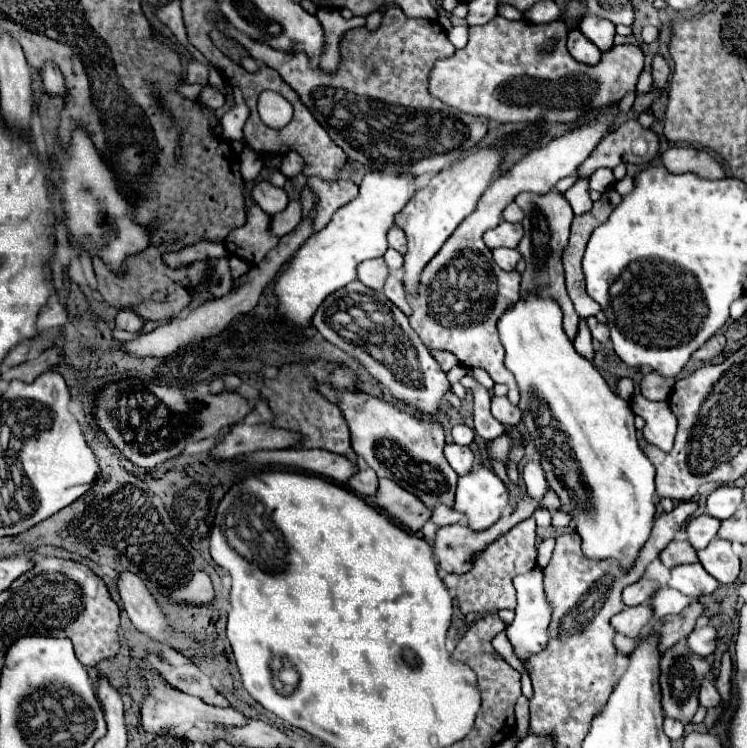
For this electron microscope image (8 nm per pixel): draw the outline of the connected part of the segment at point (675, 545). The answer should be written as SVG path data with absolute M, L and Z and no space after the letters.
M672 540L660 552L660 560L664 562L664 566L674 568L674 566L682 566L682 564L694 564L694 562L698 562L698 556L696 556L696 550L692 548L692 544L688 544L686 540L684 542Z

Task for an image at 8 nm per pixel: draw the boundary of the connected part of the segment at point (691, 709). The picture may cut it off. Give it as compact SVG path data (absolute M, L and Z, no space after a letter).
M680 642L680 644L668 648L662 654L660 670L662 670L660 686L662 686L662 710L664 710L664 716L674 718L674 720L680 720L682 724L690 724L690 720L692 720L692 716L696 714L696 708L698 708L700 680L710 670L710 664L702 656L696 656L686 646L686 642Z

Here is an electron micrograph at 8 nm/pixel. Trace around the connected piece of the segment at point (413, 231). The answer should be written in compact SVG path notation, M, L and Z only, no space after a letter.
M482 148L464 160L456 162L454 166L446 168L444 172L438 172L428 186L414 192L414 196L408 200L408 204L396 214L396 226L400 226L408 238L408 246L412 254L404 256L404 286L408 292L416 292L418 276L428 264L428 260L442 248L442 244L450 238L450 234L456 230L456 226L476 208L478 198L484 194L484 190L490 186L494 172L498 170L502 160L502 154L494 148Z

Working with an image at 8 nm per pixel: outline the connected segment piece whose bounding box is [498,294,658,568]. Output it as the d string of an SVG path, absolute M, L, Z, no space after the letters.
M528 294L526 298L518 298L500 316L498 332L500 332L500 342L506 350L506 366L516 376L516 382L520 388L520 404L518 406L522 412L526 412L526 418L522 418L526 430L536 440L540 440L536 424L532 424L532 412L528 412L528 402L530 402L532 394L536 394L540 400L548 402L552 416L558 420L558 428L570 438L570 448L574 452L574 460L578 462L578 466L582 470L582 480L590 492L590 506L588 508L578 506L574 493L570 493L569 489L560 484L552 472L548 472L546 480L548 480L548 486L560 496L562 511L582 514L582 520L576 520L574 528L584 538L582 540L584 556L588 556L592 560L612 558L620 564L620 568L632 568L640 550L644 548L644 544L650 536L652 526L654 526L658 496L654 492L654 466L638 444L636 426L634 426L634 412L630 410L630 404L610 390L610 386L606 384L602 374L594 368L592 360L588 360L576 352L572 340L564 334L562 310L556 300L540 298L540 296L532 296L532 294Z

